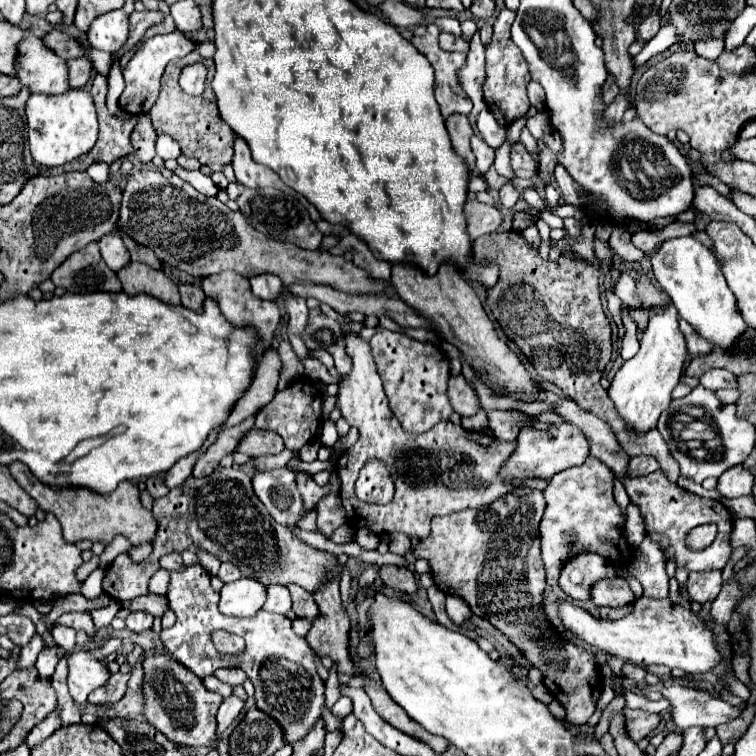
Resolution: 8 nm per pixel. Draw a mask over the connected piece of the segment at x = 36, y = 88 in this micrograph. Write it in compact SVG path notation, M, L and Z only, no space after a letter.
M24 30L14 60L16 78L32 94L64 94L68 90L66 62L60 60L32 30Z

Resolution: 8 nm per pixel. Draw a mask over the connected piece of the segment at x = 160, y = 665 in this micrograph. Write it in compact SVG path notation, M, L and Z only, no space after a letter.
M150 654L144 658L142 668L144 668L144 684L142 684L144 718L176 744L188 744L192 748L214 746L216 712L220 708L222 696L208 692L202 680L196 678L192 672L188 672L188 668L176 662L170 654Z

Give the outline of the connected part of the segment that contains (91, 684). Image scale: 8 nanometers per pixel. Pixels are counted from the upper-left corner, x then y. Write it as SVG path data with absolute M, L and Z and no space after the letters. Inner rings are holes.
M77 632L76 641L82 647L82 652L72 652L66 656L68 660L68 688L70 696L78 704L86 704L86 696L98 688L104 686L106 680L110 678L110 672L102 662L94 660L88 652L87 644L94 636L88 636L85 632Z

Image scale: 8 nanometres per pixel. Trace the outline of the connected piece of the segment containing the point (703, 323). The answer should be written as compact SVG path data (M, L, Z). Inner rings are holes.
M672 238L660 244L652 256L652 268L658 284L672 298L678 314L714 348L732 352L732 346L746 330L746 322L712 252L694 238Z

